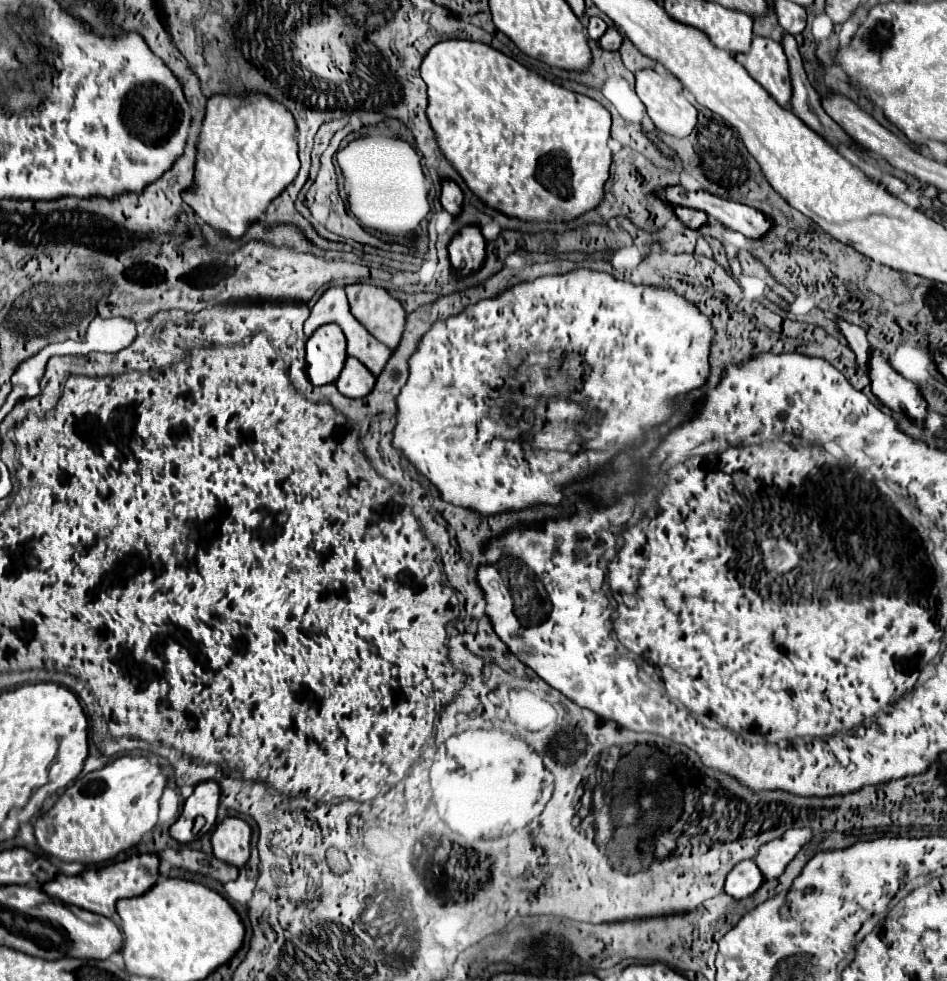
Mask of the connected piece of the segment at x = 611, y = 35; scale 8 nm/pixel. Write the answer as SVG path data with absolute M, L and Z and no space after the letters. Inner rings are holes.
M610 27L610 29L598 39L598 45L600 45L600 49L604 49L604 51L618 51L620 41L622 41L622 35L618 33L618 29Z

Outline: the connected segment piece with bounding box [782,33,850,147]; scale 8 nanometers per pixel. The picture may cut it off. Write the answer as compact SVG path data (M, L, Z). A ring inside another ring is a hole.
M784 33L782 35L782 47L788 57L788 67L790 67L790 79L792 79L792 111L816 133L824 135L834 147L838 145L848 145L850 137L840 129L822 109L818 93L812 89L804 67L802 59L796 47L796 41L792 35Z

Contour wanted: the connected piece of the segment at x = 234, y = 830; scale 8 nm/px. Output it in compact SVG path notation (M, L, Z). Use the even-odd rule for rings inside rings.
M228 817L216 825L212 837L212 851L214 857L226 861L228 865L238 865L240 869L246 867L250 859L250 825L242 819Z

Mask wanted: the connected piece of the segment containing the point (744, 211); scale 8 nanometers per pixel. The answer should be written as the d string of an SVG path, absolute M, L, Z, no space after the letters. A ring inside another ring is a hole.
M682 185L660 189L658 197L662 197L662 201L666 201L668 205L684 205L684 207L704 211L710 217L722 221L724 225L732 227L734 231L744 233L750 239L762 237L770 229L770 223L772 223L766 215L762 215L760 211L756 211L748 205L720 199L706 191L686 191Z

